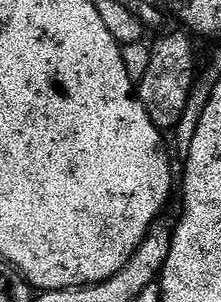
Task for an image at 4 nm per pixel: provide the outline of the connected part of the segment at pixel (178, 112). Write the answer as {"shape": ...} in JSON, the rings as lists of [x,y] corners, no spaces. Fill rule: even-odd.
{"shape":[[[179,31],[151,41],[150,66],[146,69],[146,75],[138,81],[138,95],[142,106],[146,114],[150,114],[150,122],[154,122],[154,126],[162,130],[175,130],[180,125],[182,114],[186,114],[186,106],[192,97],[192,90],[198,83],[193,37],[187,31]]]}

